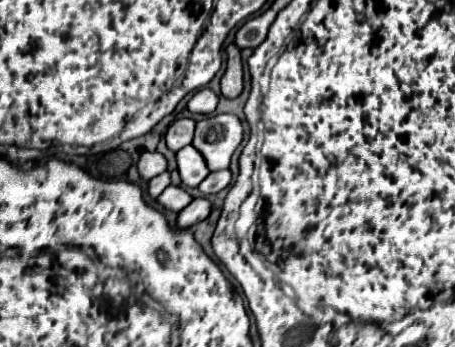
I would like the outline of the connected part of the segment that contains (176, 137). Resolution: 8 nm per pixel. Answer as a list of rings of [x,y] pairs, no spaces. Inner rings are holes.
[[[177,119],[171,123],[171,127],[165,133],[165,143],[171,151],[179,151],[181,147],[189,145],[193,141],[195,121],[193,119]]]

